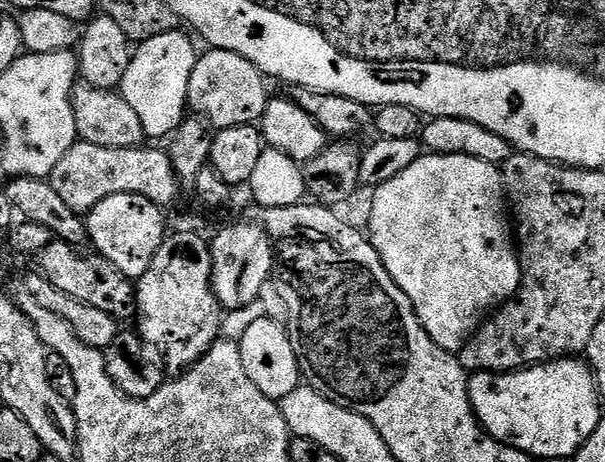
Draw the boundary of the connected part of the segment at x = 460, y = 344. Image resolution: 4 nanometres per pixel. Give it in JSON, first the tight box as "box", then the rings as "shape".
{"box":[369,154,523,353],"shape":[[[424,154],[409,170],[401,170],[397,178],[374,189],[372,196],[369,239],[385,270],[413,302],[429,338],[446,352],[459,353],[492,310],[516,299],[523,283],[513,220],[505,207],[502,171],[468,156]]]}

